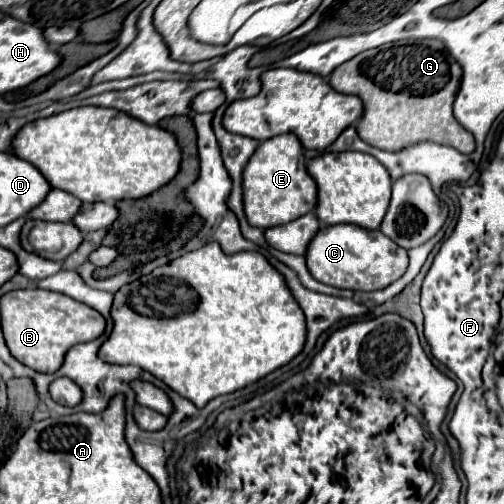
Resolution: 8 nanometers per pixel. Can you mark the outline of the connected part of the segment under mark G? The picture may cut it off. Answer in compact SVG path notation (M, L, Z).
M400 40L384 44L344 62L330 74L330 86L338 92L360 96L366 112L358 122L364 142L398 152L418 142L452 146L458 152L474 152L474 136L452 116L452 104L460 86L462 70L436 40Z

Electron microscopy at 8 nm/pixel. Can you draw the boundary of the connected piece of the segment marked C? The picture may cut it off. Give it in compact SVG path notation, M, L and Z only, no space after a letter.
M336 224L322 228L308 246L306 262L310 274L328 286L374 292L390 286L404 276L408 268L408 250L400 248L380 230L366 230L354 224Z

